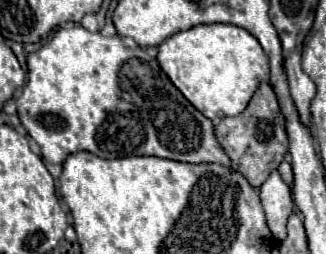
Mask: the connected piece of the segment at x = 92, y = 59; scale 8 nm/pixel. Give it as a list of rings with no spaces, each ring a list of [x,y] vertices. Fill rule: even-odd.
[[[83,26],[59,28],[55,36],[37,52],[27,56],[29,80],[17,100],[19,120],[29,136],[41,148],[45,162],[63,164],[69,154],[87,150],[99,158],[117,156],[161,156],[179,162],[219,162],[231,166],[231,160],[219,148],[213,136],[213,124],[205,118],[167,78],[159,68],[157,58],[151,58],[145,50],[127,50],[119,36],[103,36],[99,32],[87,32]],[[115,118],[125,118],[127,124]]]

